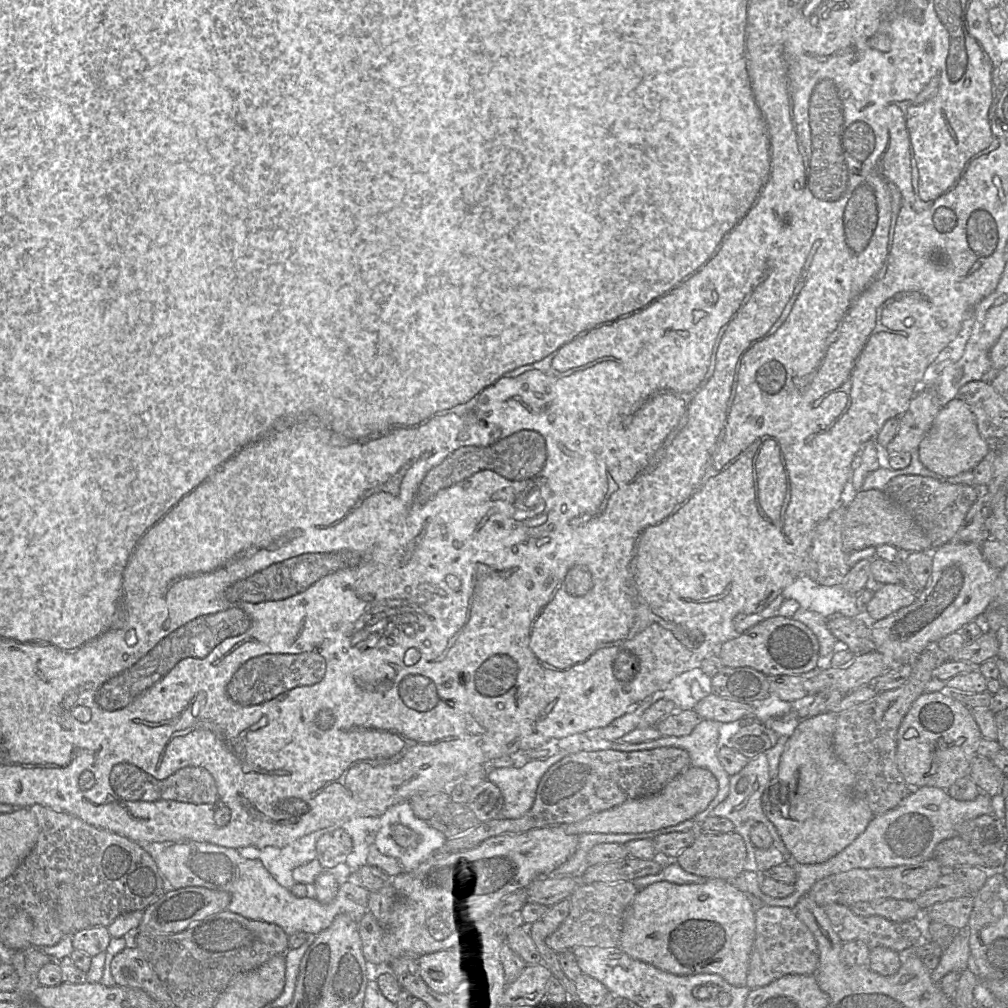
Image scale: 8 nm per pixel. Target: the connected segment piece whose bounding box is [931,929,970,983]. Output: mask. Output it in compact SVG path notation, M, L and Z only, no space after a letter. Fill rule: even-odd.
M958 930L951 942L945 947L938 966L931 971L931 977L934 982L940 980L950 972L961 972L969 968L970 947L968 943L968 932Z

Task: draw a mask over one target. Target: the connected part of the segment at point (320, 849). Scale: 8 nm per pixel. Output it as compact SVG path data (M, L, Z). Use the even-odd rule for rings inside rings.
M341 827L326 828L316 844L317 860L324 870L330 870L344 863L352 852L351 836Z

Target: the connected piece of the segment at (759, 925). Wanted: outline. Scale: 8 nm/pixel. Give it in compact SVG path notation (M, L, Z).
M762 905L755 911L755 938L750 954L746 985L750 989L766 986L788 974L812 975L819 965L819 950L814 935L797 918L793 909L780 906Z

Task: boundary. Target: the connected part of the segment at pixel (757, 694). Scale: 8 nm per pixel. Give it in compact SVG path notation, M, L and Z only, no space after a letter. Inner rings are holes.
M727 667L712 677L713 693L733 701L751 703L770 692L767 675L751 667Z

